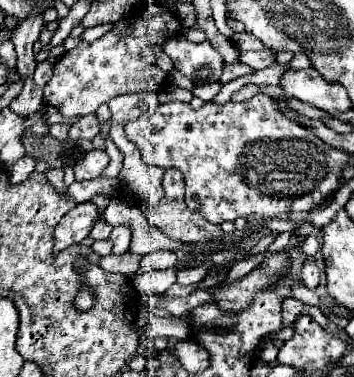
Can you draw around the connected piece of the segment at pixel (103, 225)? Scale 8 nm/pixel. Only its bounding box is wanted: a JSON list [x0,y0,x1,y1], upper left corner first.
[89,217,113,241]

